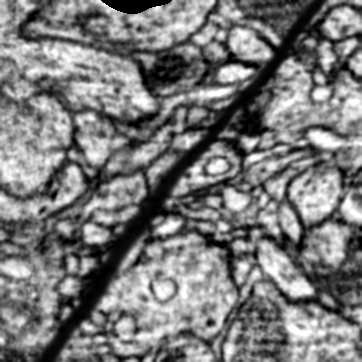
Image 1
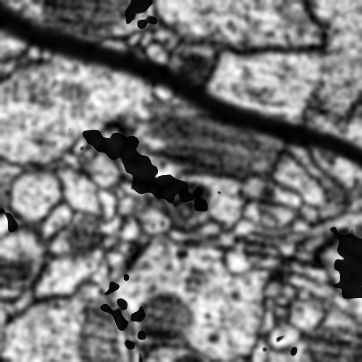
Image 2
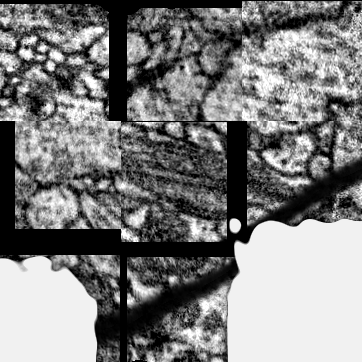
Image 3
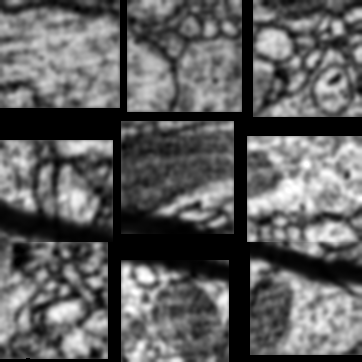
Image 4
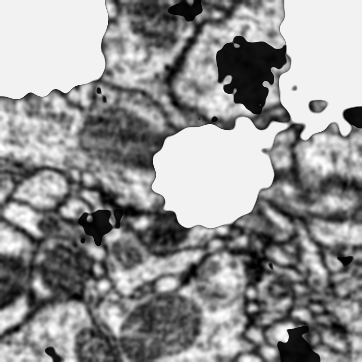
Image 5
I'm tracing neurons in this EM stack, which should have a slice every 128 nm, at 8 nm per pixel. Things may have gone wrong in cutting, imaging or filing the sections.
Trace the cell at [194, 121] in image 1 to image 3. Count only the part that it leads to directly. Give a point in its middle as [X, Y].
[207, 139]

